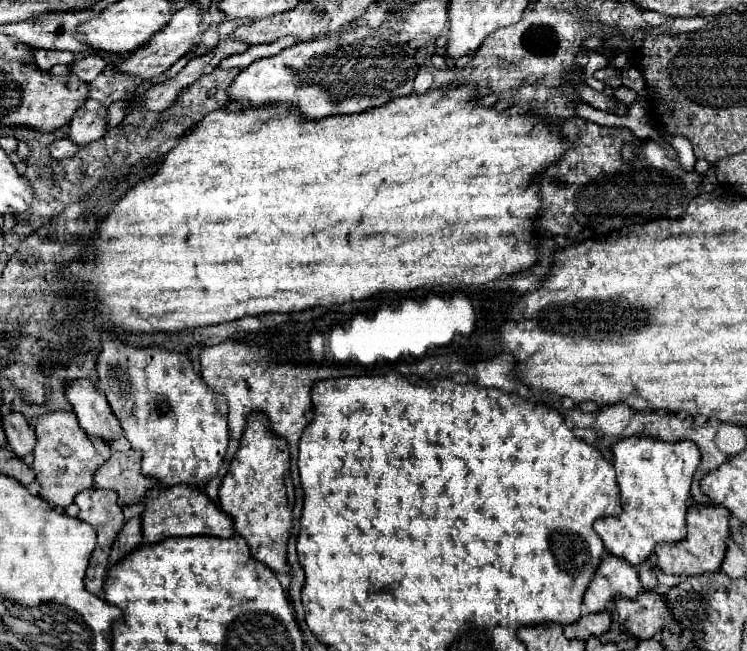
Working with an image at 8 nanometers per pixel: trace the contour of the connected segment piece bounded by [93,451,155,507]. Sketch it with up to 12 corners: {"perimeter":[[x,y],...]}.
{"perimeter":[[115,451],[93,477],[119,505],[139,503],[153,479],[137,451]]}

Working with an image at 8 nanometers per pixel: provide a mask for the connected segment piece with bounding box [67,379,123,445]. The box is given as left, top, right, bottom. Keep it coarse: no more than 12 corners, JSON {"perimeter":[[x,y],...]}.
{"perimeter":[[91,381],[67,387],[81,429],[105,443],[121,425]]}

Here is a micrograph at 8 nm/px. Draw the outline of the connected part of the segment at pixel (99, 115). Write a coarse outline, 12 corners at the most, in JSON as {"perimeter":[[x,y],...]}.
{"perimeter":[[95,99],[75,113],[69,139],[75,145],[105,133],[107,109]]}

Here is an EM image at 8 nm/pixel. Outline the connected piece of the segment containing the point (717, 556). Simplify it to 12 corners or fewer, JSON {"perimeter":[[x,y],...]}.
{"perimeter":[[689,505],[683,543],[659,545],[669,575],[719,571],[731,513]]}

